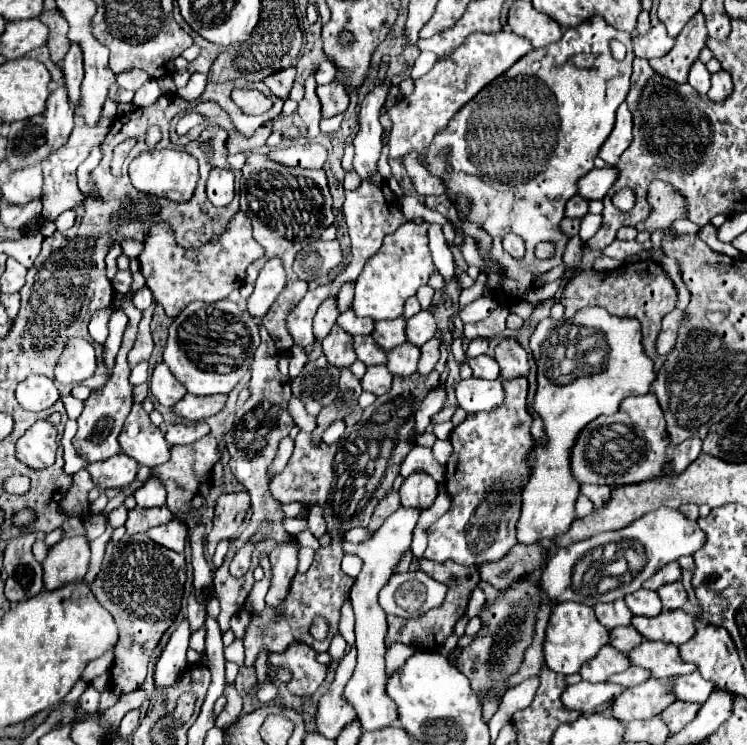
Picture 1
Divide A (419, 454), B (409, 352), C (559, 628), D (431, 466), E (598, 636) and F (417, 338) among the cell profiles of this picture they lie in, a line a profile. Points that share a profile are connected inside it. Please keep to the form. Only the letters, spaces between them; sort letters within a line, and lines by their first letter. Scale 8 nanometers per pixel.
A D
B
C E
F

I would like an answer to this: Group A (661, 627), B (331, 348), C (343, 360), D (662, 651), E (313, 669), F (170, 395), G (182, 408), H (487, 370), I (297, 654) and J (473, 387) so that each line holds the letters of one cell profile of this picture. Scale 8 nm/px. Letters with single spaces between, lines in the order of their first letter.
A
B C
D
E I
F
G
H
J

